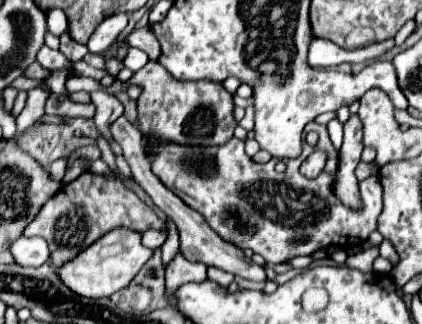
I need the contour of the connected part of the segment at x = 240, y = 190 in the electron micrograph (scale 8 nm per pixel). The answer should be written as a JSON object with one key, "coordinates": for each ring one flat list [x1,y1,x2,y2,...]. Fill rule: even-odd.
{"coordinates":[[309,122,305,126,307,130,315,130,319,134,319,150,327,152,327,164,323,172,317,178,305,178,299,174,301,162,315,150,309,144,303,142,303,152,299,158,287,162,285,174,275,172,275,160,269,160,265,164,255,164,247,154,245,154,245,142,231,138,223,146,177,146,175,142,167,142,167,146,147,146,145,142,145,154,151,162,151,170,155,176,161,178,161,182,175,194,179,196,189,208,197,210,205,222,227,242,239,246,241,250,251,248,253,252,261,254,265,262,269,264,289,264,291,258,303,256,303,254,313,254,317,250,335,246,335,248,351,248,355,244,361,244,367,240,367,236,377,228,377,216,381,214,383,208,383,188,377,178,367,178,361,184,361,198,363,198,363,210,355,212,345,208,333,194,333,178,337,170,337,150,333,148,326,125],[295,236,309,236,307,244,301,246,291,246,289,240]]}

